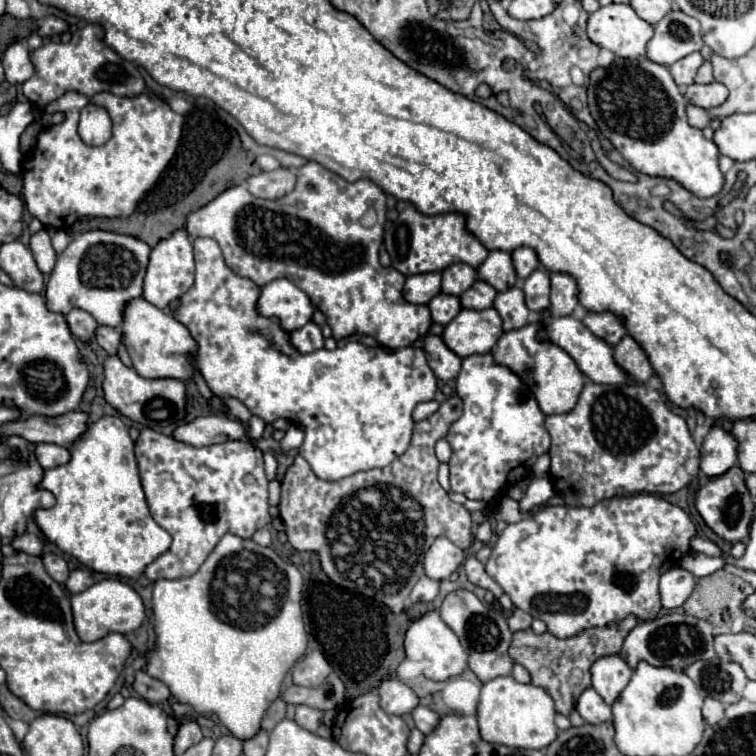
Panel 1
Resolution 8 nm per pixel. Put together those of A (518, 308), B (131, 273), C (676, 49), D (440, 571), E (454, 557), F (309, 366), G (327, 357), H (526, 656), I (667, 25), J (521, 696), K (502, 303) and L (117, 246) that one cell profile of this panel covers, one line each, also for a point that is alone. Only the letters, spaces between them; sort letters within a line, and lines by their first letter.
A K
B L
C I
D E
F G
H
J

